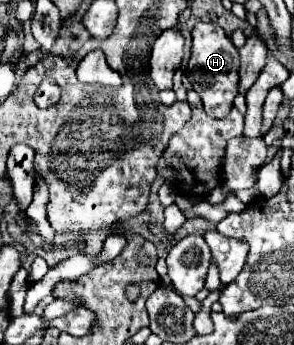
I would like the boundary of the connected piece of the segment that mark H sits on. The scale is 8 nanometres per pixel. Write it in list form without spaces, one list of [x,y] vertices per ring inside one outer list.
[[[199,22],[193,28],[193,54],[191,68],[187,70],[187,78],[193,84],[193,90],[201,96],[203,108],[211,118],[225,118],[231,112],[233,100],[239,88],[239,50],[233,46],[231,38],[223,32],[219,24]]]

